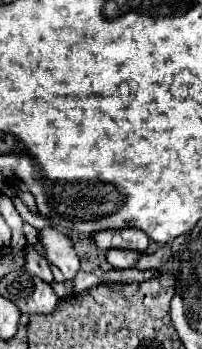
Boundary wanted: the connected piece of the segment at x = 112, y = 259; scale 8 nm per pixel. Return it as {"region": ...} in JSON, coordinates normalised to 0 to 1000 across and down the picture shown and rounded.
{"region":[[[545,713],[525,725],[525,742],[545,759],[564,759],[584,771],[644,771],[693,742],[693,725],[663,725],[644,713]]]}

